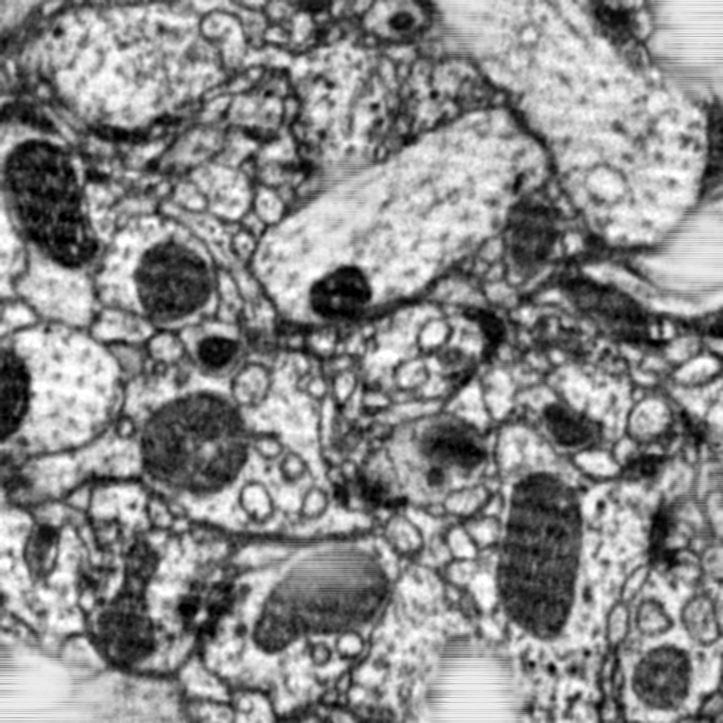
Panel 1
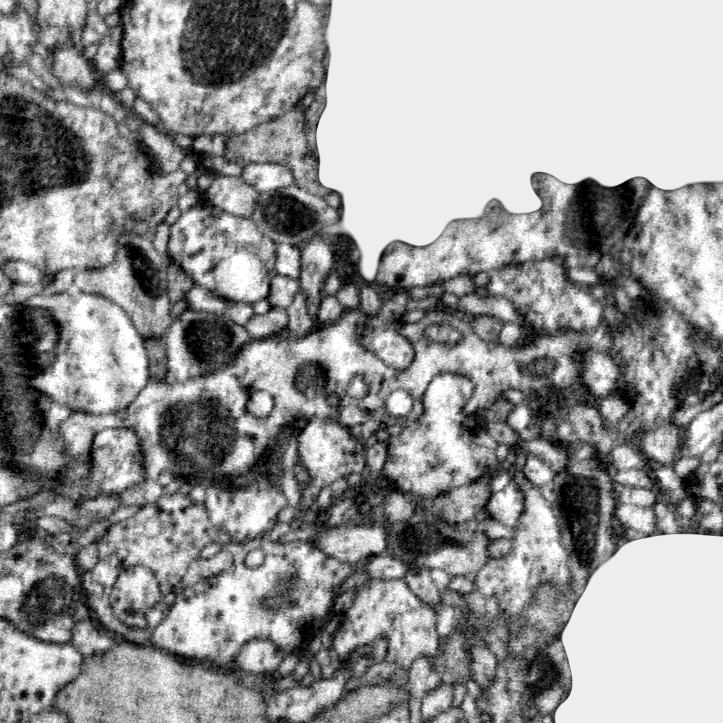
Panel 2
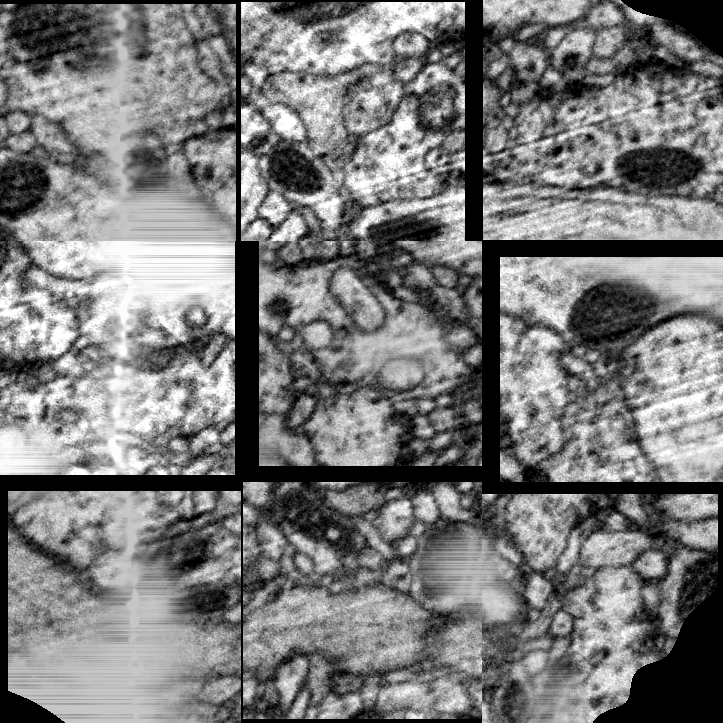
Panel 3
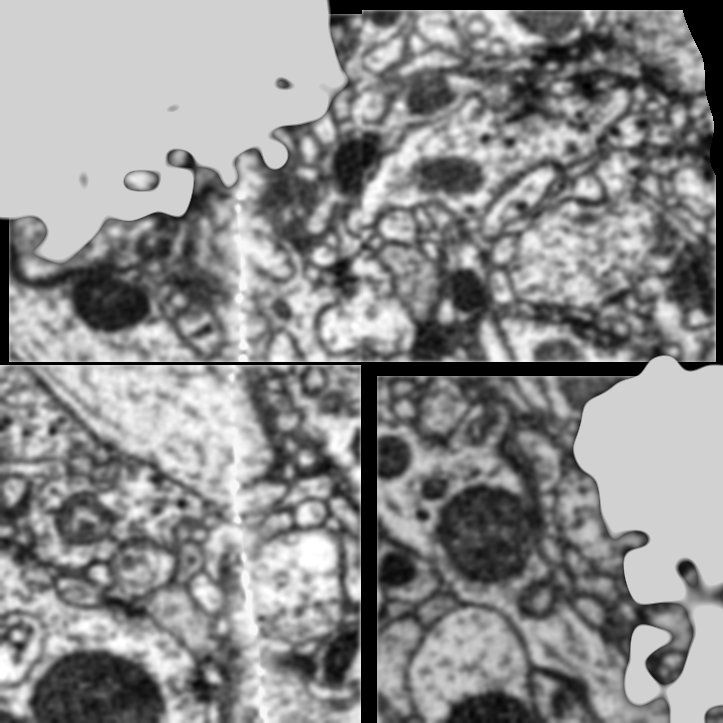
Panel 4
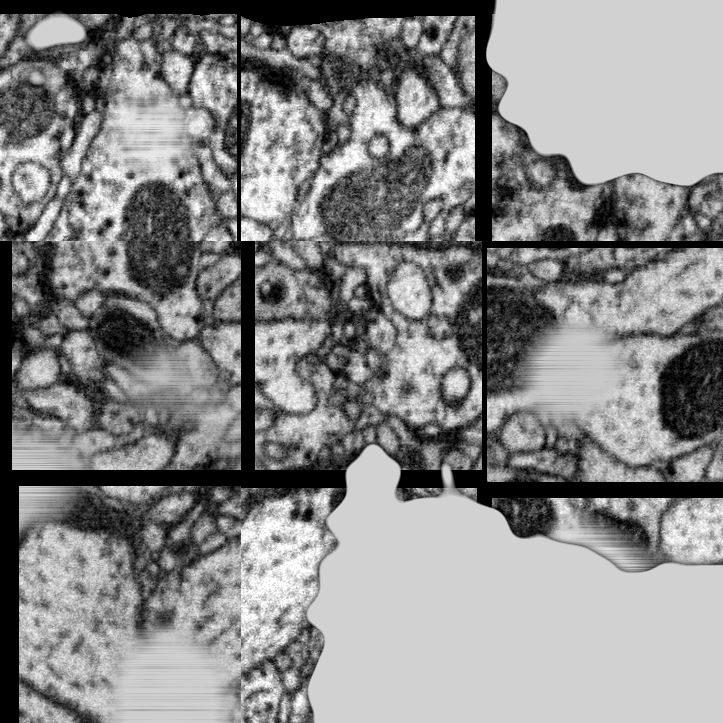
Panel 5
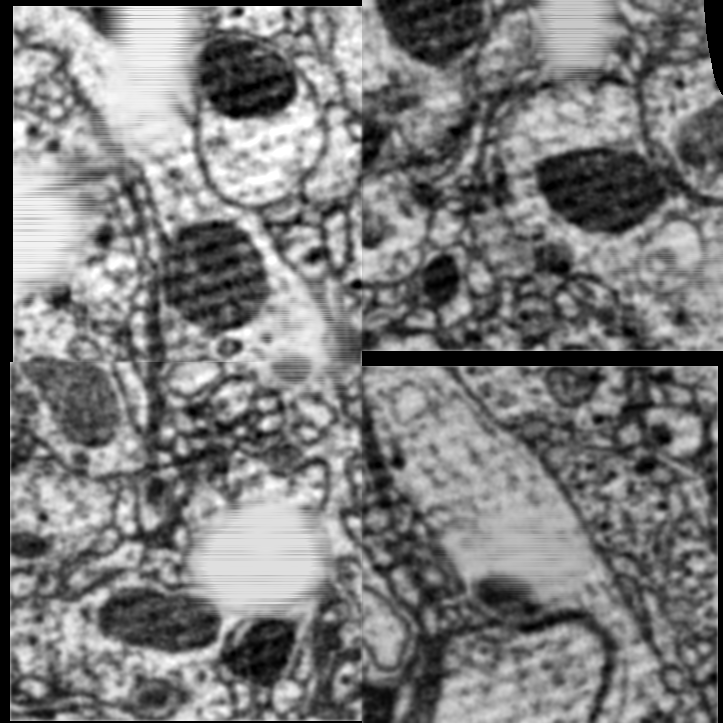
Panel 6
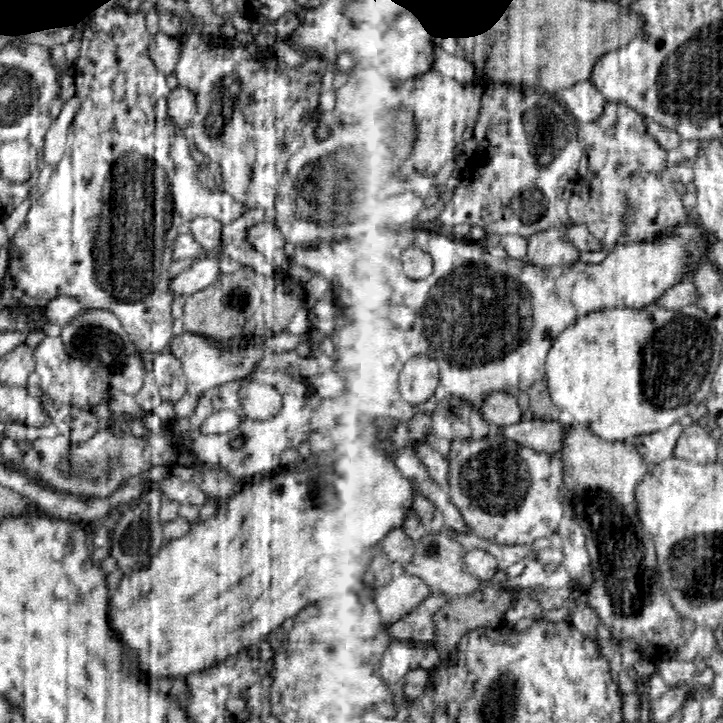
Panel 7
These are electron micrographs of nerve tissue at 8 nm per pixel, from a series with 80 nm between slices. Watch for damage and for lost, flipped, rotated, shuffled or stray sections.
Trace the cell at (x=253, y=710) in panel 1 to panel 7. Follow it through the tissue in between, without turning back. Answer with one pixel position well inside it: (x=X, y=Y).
(x=410, y=51)

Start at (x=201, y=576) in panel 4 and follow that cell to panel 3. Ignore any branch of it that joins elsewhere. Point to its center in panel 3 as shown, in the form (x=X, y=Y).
(x=285, y=121)

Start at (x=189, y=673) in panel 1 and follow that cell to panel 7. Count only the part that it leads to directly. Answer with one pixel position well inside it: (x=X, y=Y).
(x=455, y=67)

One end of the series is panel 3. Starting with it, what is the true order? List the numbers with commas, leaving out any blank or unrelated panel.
3, 2, 4, 6, 5, 7, 1

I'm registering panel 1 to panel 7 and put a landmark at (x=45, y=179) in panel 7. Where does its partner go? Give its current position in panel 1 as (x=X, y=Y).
(x=625, y=598)

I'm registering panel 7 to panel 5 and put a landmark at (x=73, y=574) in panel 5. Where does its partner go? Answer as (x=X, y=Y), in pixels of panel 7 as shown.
(x=30, y=562)

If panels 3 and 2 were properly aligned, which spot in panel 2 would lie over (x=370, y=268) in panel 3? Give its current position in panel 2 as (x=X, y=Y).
(x=379, y=306)

